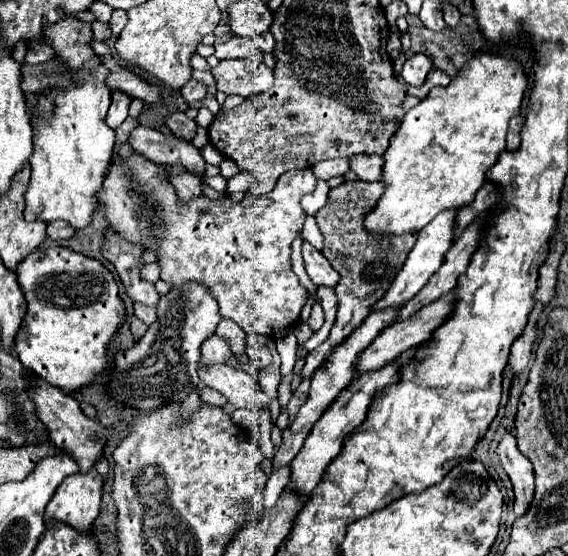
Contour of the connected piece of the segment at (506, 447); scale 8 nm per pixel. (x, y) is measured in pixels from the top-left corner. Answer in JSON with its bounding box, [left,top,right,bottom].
[497,429,533,517]

